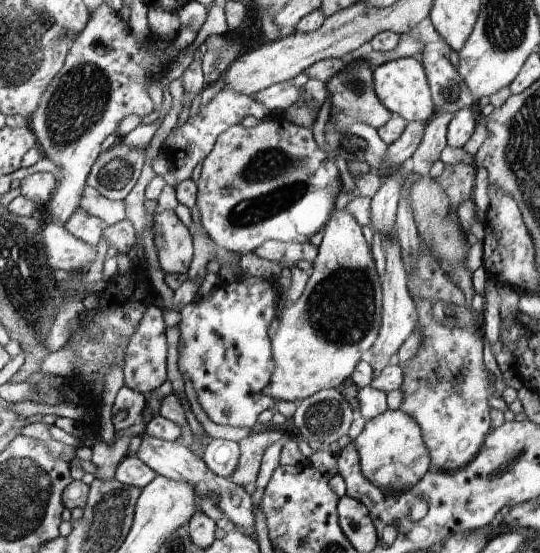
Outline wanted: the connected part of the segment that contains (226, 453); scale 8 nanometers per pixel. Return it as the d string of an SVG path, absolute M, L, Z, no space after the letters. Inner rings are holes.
M210 439L203 451L202 458L211 471L229 478L229 475L237 469L239 457L239 442L227 439Z

